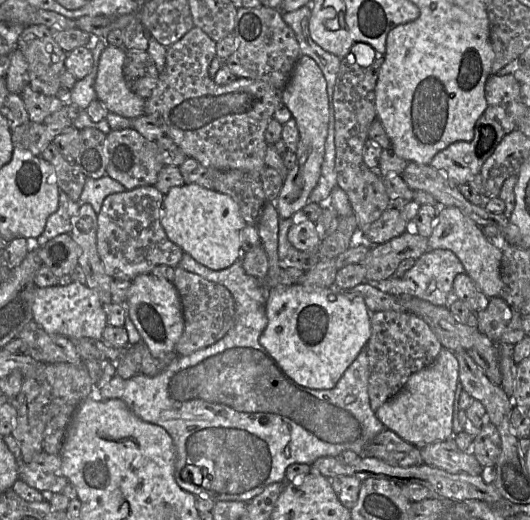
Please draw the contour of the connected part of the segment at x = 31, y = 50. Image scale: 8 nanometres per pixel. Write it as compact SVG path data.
M32 25L20 34L17 47L28 64L28 84L46 96L60 96L60 78L66 70L67 53L56 43L50 28Z

